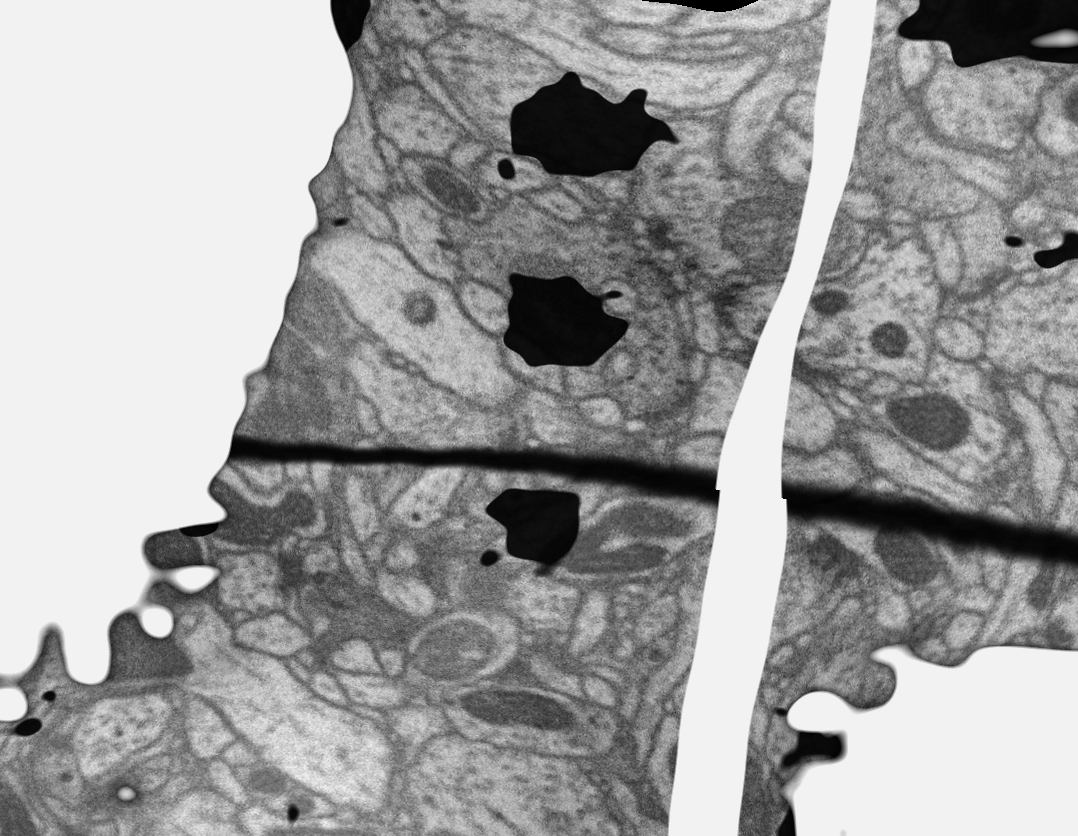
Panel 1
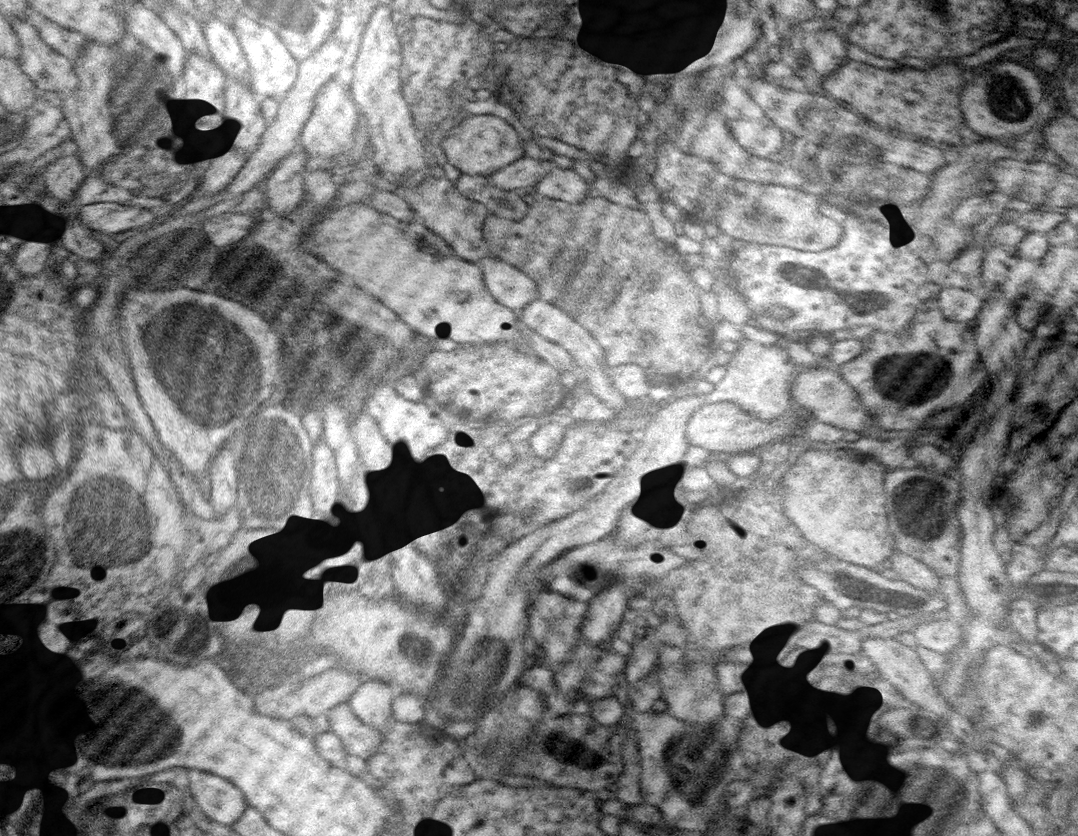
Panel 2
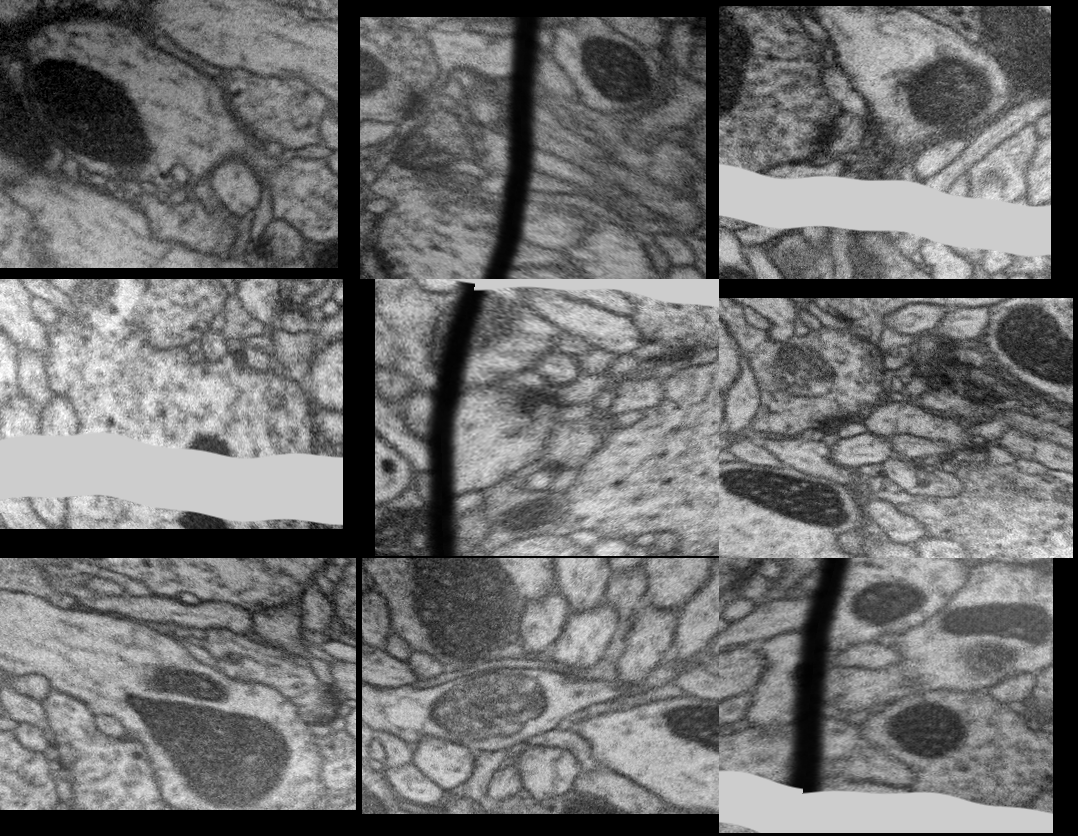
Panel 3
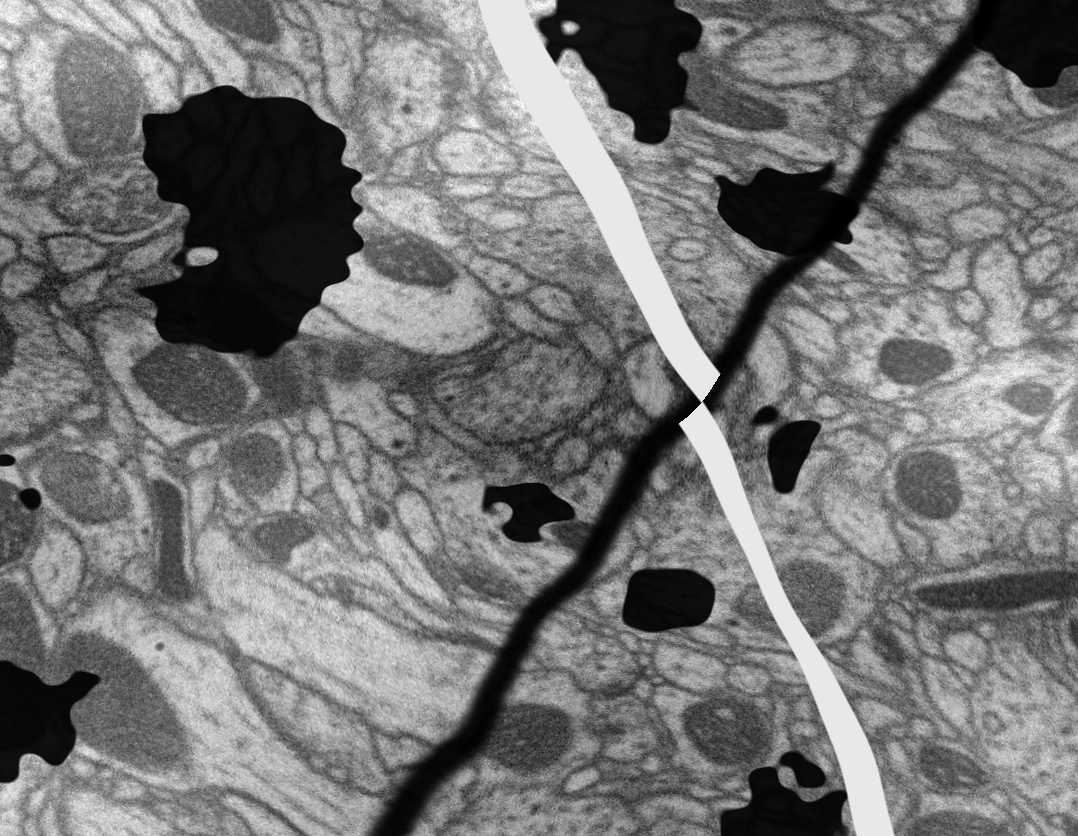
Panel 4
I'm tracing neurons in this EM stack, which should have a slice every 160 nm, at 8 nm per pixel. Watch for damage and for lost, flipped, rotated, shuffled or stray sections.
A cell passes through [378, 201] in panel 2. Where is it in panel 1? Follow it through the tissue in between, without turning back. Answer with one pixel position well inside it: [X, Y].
[376, 222]

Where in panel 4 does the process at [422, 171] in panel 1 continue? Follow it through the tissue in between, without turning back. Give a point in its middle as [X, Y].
[490, 211]

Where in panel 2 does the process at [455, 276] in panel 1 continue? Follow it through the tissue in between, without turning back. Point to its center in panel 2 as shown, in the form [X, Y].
[439, 203]

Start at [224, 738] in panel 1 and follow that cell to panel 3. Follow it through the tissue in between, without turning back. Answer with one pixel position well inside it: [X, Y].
[236, 185]

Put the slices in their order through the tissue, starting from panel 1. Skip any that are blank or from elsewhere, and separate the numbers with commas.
1, 2, 4, 3

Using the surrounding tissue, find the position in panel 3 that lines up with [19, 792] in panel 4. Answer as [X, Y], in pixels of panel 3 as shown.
[36, 220]

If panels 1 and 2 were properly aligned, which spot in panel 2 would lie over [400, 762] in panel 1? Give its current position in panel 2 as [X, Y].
[408, 821]

